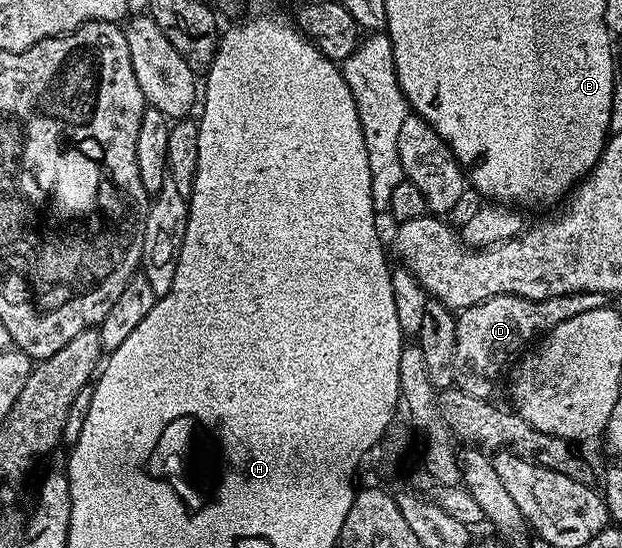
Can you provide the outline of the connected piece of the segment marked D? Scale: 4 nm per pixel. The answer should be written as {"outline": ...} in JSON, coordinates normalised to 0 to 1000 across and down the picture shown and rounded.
{"outline":[[[969,533],[904,536],[897,544],[876,547],[807,536],[781,544],[754,562],[738,564],[727,684],[732,706],[756,719],[756,726],[785,730],[797,708],[797,692],[809,682],[810,670],[822,661],[823,650],[834,651],[857,622],[873,615],[883,599],[910,588],[910,580],[923,580],[923,573],[936,573],[942,566],[961,566],[973,560],[973,555],[974,540]]]}

